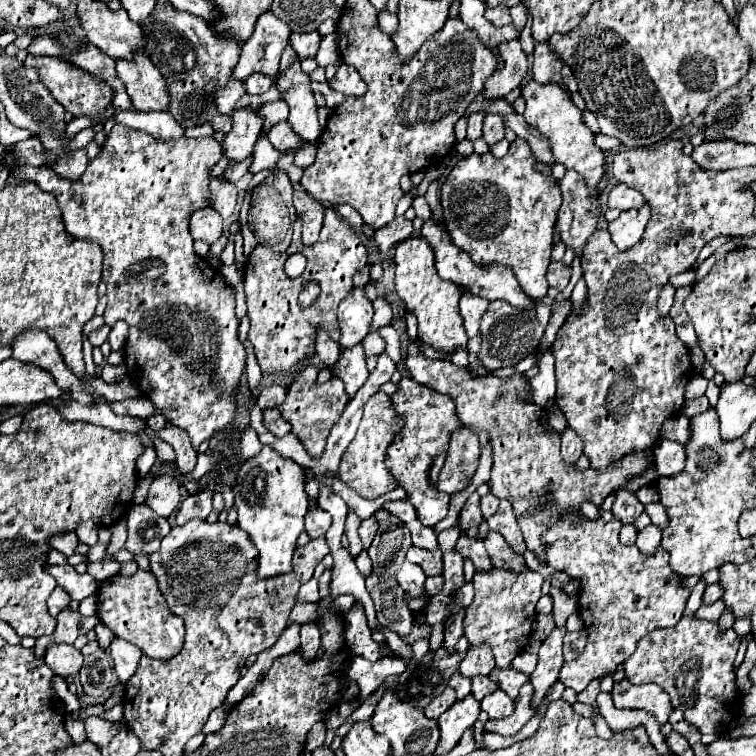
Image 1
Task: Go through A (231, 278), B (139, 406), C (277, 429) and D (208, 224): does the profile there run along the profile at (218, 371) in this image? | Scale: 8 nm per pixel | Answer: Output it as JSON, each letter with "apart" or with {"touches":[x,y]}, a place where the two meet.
{"A":{"touches":[224,281]},"B":{"touches":[150,403]},"C":"apart","D":{"touches":[189,230]}}

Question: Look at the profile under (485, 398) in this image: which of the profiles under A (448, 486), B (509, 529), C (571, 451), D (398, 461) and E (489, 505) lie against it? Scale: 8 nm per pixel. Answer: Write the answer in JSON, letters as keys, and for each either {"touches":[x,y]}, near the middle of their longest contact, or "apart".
{"A":{"touches":[470,429]},"B":{"touches":[516,521]},"C":{"touches":[561,454]},"D":{"touches":[443,393]},"E":{"touches":[495,495]}}

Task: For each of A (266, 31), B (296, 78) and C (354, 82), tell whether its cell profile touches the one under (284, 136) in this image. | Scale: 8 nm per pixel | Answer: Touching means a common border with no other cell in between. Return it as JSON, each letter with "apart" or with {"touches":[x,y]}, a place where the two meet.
{"A":"apart","B":{"touches":[292,131]},"C":"apart"}

